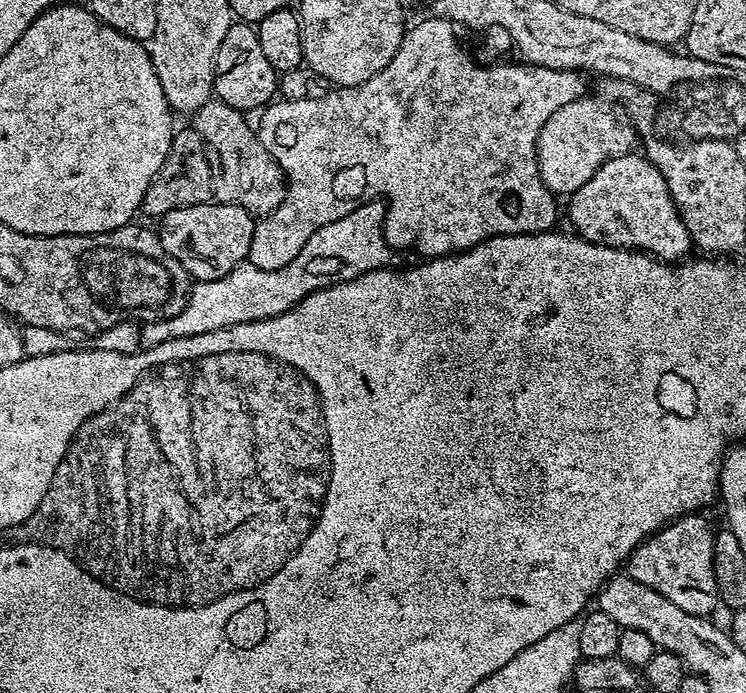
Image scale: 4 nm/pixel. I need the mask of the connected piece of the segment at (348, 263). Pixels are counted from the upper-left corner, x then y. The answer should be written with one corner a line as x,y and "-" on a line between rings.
380,198
361,202
353,212
346,214
346,218
338,218
338,222
330,222
314,230
314,234
306,238
306,246
302,246
298,258
282,266
282,270
258,270
258,266
245,262
222,278
195,281
180,312
163,320
145,323
139,329
141,349
153,348
174,338
190,338
194,334
222,330
242,322
274,318
320,288
329,288
342,280
353,280
367,272
389,267
393,263
394,252
384,241
385,207
385,201

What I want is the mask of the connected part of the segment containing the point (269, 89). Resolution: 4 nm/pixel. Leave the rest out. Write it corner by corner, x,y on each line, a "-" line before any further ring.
234,22
230,30
226,30
226,38
222,38
222,46
218,46
212,87
215,99
245,114
251,113
251,108
263,109
277,95
278,74
266,59
262,42
258,42
258,34
253,25

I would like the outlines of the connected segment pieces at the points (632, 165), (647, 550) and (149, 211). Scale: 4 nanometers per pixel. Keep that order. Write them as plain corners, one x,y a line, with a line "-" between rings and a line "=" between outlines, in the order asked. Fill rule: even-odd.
635,151
627,152
598,166
594,178
567,197
568,220
576,227
573,228
575,235
584,240
646,252
665,262
679,262
691,253
688,251
693,251
692,236
676,209
666,178
662,178
647,155
636,155
=
704,514
679,516
676,520
659,528
653,536
643,540
626,561
626,575
634,578
634,582
642,582
642,586
650,586
662,598
674,602
674,606
686,610
686,614
694,614
705,618
711,617
712,611
720,604
718,584
714,578
714,528
708,525
=
185,126
181,132
180,129
173,131
172,144
164,153
158,174
154,174
150,186
146,186
142,205
143,215
159,218
170,214
170,210
175,208
207,204
213,196
212,167
208,161
203,138
191,126

